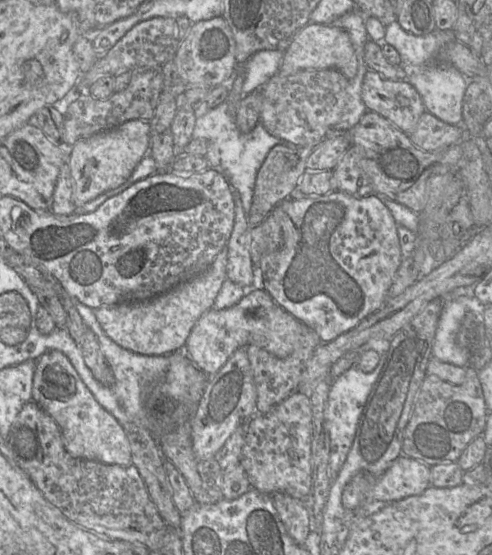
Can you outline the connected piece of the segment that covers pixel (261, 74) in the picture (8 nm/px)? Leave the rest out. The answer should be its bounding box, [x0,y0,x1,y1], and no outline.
[238,50,284,94]

